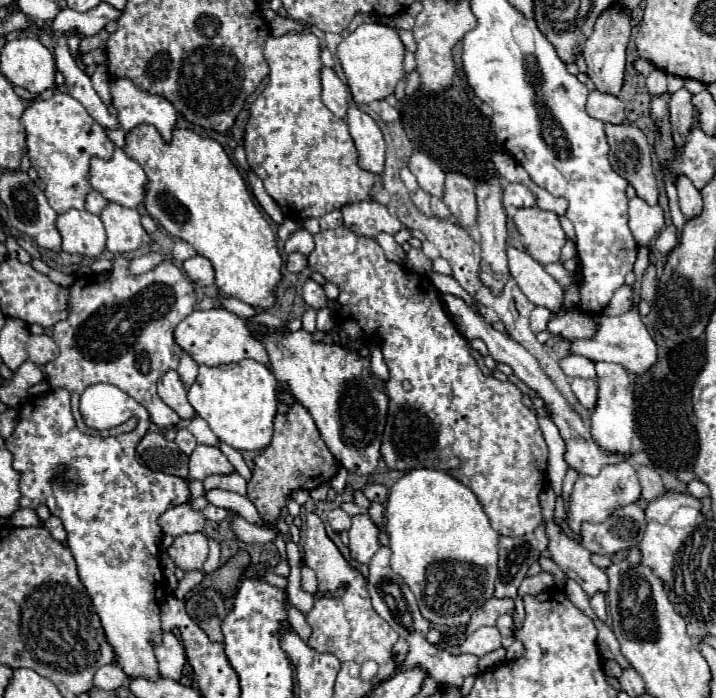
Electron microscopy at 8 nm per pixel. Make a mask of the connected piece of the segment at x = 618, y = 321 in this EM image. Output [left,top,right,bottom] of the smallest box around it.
[567,303,657,375]

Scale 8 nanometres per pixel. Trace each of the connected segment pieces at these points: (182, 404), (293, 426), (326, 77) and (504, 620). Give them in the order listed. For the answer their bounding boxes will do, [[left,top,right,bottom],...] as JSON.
[[157,371,195,419],[247,385,339,523],[321,67,347,119],[497,615,513,637]]

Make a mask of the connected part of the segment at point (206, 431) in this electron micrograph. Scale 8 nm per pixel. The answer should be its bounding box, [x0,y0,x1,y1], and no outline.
[187,417,219,445]

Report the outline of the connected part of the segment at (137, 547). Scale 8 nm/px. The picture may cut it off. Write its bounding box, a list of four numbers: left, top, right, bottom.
[5,389,189,679]

